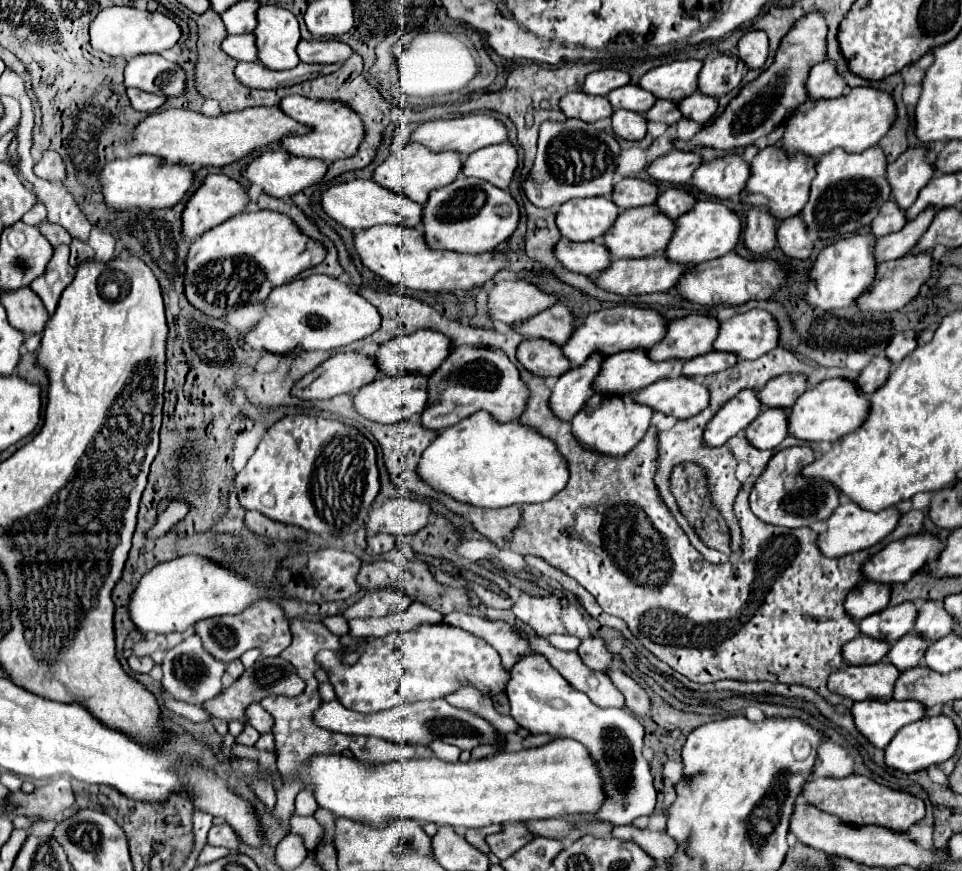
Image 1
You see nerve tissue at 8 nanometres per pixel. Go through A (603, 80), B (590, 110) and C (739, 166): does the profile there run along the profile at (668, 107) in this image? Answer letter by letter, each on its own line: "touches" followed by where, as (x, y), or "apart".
A: apart
B: apart
C: apart

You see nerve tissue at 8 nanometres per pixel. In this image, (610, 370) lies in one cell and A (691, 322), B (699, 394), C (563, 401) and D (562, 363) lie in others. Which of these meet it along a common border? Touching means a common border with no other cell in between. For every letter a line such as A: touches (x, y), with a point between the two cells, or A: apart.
A: touches (659, 360)
B: touches (651, 383)
C: touches (597, 375)
D: apart

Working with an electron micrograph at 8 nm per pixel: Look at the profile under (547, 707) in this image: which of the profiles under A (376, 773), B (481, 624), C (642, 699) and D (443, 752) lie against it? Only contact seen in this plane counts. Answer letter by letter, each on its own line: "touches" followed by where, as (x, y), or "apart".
A: touches (595, 763)
B: touches (519, 660)
C: touches (632, 713)
D: apart

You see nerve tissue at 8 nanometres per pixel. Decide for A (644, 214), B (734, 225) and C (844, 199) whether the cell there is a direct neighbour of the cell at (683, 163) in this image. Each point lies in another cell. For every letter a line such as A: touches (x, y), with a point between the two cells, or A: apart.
A: apart
B: apart
C: apart

